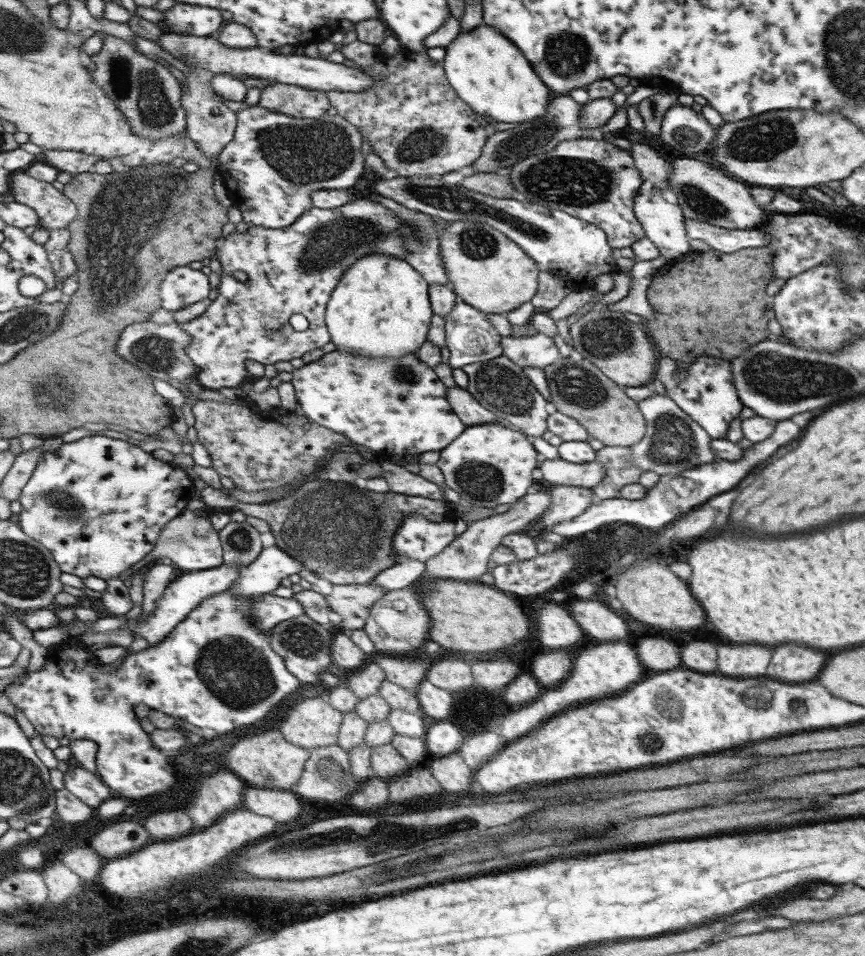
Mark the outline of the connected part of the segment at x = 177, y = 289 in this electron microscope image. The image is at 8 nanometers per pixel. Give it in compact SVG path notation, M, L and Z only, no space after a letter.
M188 265L174 268L162 282L162 308L167 311L177 311L210 299L211 286L209 276L201 270L191 269Z

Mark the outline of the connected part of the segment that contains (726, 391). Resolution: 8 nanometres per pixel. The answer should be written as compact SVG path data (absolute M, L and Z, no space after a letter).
M661 358L658 363L657 379L663 384L665 394L711 439L725 438L729 422L738 417L743 408L743 403L739 400L732 381L729 361L699 358L693 366L687 366L681 370L677 363Z

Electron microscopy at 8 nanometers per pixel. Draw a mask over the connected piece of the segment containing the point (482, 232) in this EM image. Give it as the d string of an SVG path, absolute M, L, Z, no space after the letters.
M458 220L458 221L448 221L449 227L447 227L443 233L441 233L441 254L444 258L445 266L447 267L449 276L450 276L450 285L453 290L455 290L459 299L465 302L465 304L469 304L469 306L473 306L473 308L483 311L486 313L495 313L495 314L504 314L507 315L508 312L513 310L517 310L519 306L523 306L523 304L527 304L527 302L532 302L532 299L537 294L539 288L539 275L542 271L538 262L535 259L532 259L527 251L524 251L519 244L517 244L514 240L511 240L506 234L503 234L497 228L492 227L491 225L479 222L479 221L470 221L470 220Z

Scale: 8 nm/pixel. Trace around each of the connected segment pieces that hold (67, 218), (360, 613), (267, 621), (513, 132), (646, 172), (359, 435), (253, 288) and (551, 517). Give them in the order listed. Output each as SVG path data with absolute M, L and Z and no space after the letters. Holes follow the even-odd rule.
M21 173L12 177L11 190L15 201L34 208L40 216L40 228L69 227L78 218L78 205L51 183Z
M368 584L333 585L331 593L324 596L331 611L341 616L339 627L351 636L355 629L366 624L372 606L389 590Z
M255 595L254 603L251 603L254 624L265 632L271 632L272 629L282 623L284 620L294 619L295 617L305 615L306 608L295 597L283 598L281 596Z
M556 94L549 107L549 115L520 124L508 131L499 131L491 135L488 144L483 149L483 155L477 162L479 169L490 173L497 172L499 168L512 169L515 164L523 162L529 156L537 156L537 154L553 151L561 142L581 138L617 135L623 128L627 129L630 127L628 120L627 122L607 122L607 124L596 129L583 128L582 120L580 119L582 110L584 109L583 106L584 104L572 102L569 95Z
M632 143L629 151L644 180L649 180L655 189L668 189L666 180L670 169L667 162L660 158L651 146L644 143Z
M345 350L325 353L319 360L292 371L290 381L297 398L298 411L301 411L315 424L349 437L363 452L380 460L391 456L405 456L442 451L457 440L467 430L467 425L454 411L450 403L448 386L439 378L429 363L422 361L418 353L409 353L399 358L375 358L351 354Z
M359 198L337 208L314 206L289 227L251 227L244 232L233 231L221 238L216 249L216 256L222 264L219 296L202 315L180 323L180 327L192 336L186 353L198 368L196 378L209 389L240 387L251 379L247 361L277 364L281 360L302 359L307 352L327 346L332 342L332 336L326 323L326 311L342 276L357 260L373 253L385 253L407 260L410 250L404 244L406 234L402 230L405 227L406 221L393 208L369 198ZM237 270L247 274L246 281L231 277L231 273ZM293 314L302 314L307 318L307 330L299 332L290 327L289 318Z
M557 485L553 492L555 502L542 516L545 528L553 528L563 521L584 514L598 501L593 489L587 487Z

